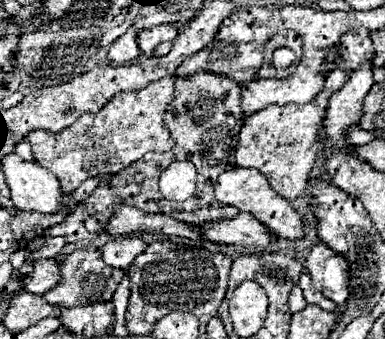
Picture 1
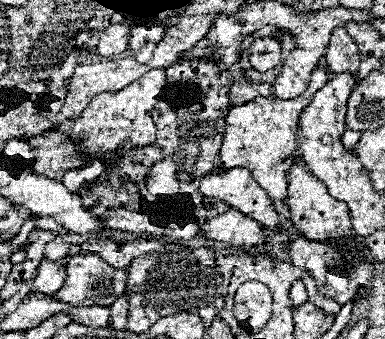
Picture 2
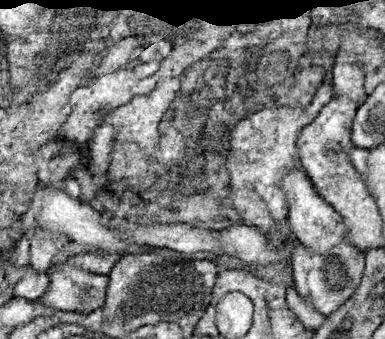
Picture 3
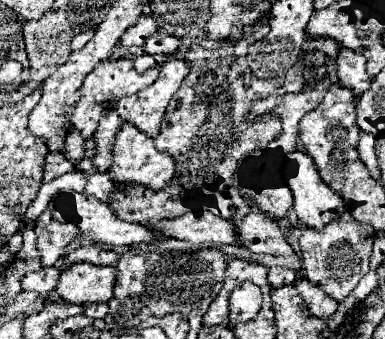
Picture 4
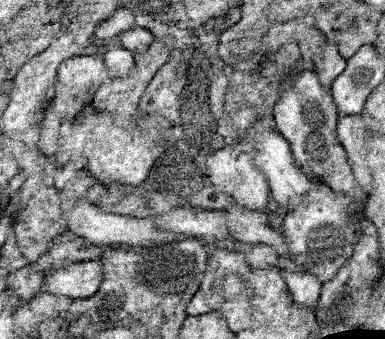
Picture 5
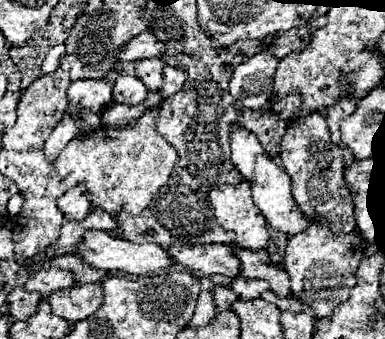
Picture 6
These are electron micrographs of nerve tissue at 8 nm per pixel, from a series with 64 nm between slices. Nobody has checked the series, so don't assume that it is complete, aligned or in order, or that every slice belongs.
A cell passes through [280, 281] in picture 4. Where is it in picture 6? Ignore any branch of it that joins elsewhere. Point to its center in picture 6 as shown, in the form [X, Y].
[246, 290]

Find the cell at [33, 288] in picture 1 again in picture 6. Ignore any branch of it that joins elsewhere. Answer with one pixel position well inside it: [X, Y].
[22, 305]

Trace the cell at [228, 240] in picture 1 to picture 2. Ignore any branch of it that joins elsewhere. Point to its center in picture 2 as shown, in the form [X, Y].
[240, 230]

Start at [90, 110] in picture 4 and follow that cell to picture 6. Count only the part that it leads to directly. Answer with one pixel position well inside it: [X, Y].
[92, 97]

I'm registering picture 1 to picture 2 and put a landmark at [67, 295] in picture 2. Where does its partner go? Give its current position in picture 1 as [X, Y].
[63, 295]

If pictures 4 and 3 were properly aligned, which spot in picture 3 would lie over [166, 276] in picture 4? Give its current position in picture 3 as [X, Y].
[158, 286]

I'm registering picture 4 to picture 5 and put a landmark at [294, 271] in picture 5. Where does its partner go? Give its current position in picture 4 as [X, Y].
[311, 286]

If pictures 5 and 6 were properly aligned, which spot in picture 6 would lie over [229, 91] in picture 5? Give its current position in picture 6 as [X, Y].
[237, 125]

